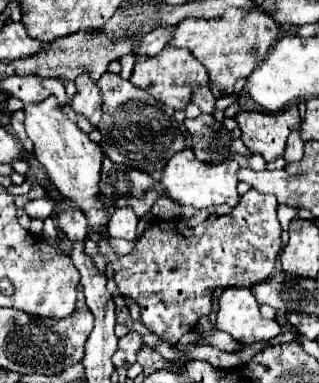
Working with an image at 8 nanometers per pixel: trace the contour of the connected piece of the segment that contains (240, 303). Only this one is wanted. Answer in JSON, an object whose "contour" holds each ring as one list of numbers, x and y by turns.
{"contour":[[232,287,220,295,216,329,226,331,232,339,250,345,274,339,282,327,274,319,264,319,250,289]]}

